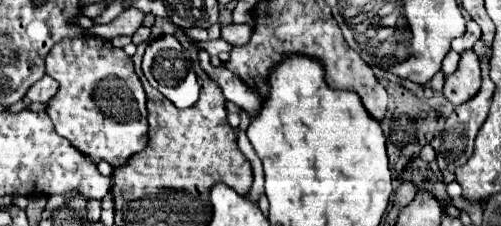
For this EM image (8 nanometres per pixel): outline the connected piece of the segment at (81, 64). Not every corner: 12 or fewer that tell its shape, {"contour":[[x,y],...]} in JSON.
{"contour":[[62,39],[48,115],[94,163],[148,145],[146,93],[108,39]]}

